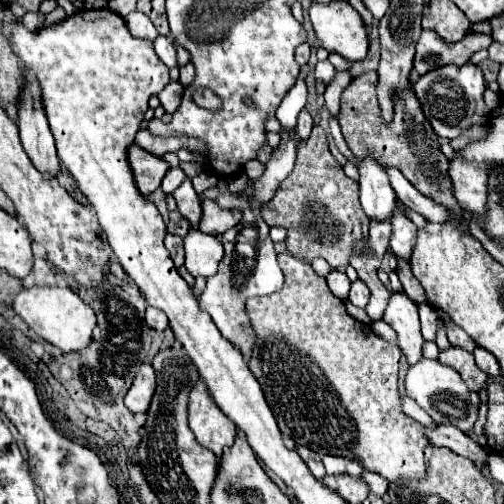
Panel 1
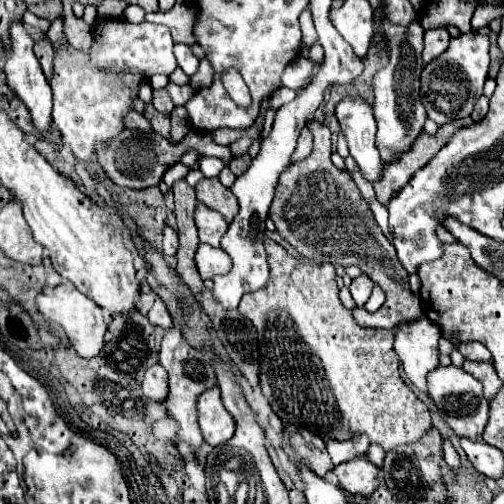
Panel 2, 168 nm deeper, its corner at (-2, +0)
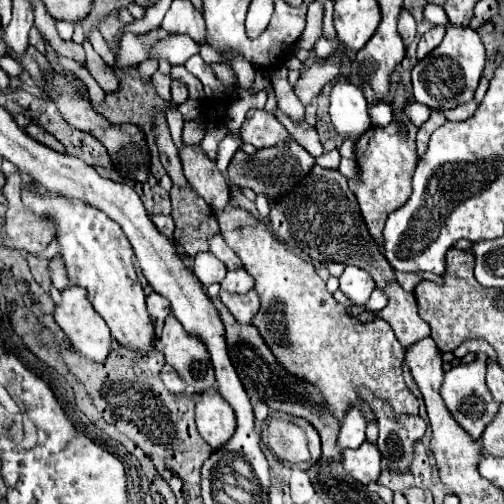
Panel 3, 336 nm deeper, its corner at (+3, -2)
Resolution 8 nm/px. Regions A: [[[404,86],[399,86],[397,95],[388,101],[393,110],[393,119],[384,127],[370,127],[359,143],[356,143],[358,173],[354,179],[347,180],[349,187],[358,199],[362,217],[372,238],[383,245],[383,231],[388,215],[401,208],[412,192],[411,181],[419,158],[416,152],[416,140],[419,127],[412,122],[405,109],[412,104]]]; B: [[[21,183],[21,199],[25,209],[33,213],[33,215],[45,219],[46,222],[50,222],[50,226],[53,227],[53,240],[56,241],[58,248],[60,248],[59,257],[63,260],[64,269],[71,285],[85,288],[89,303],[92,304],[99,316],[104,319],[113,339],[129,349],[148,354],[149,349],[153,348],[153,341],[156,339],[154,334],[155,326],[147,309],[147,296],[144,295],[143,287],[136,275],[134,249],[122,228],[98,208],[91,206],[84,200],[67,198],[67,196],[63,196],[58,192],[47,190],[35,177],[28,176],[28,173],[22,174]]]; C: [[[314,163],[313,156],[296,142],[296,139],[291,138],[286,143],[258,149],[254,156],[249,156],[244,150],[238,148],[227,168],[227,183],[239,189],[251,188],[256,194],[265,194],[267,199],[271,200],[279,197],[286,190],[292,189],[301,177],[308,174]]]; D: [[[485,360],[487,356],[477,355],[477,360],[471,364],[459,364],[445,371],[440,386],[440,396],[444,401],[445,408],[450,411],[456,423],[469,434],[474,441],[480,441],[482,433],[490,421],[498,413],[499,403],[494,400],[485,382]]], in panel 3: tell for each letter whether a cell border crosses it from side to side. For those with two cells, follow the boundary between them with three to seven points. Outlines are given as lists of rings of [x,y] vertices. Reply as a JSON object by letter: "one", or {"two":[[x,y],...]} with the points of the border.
{"A":"one","B":"one","C":"one","D":"one"}

